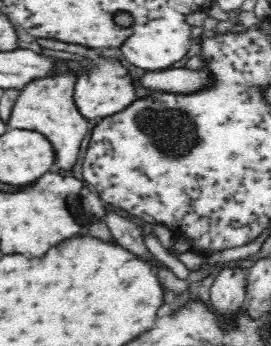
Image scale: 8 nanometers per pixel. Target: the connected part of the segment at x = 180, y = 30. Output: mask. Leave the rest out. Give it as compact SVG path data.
M156 19L146 25L133 30L128 41L122 44L122 55L132 65L146 69L146 71L158 71L168 69L188 53L192 47L192 27L186 22L167 19Z

